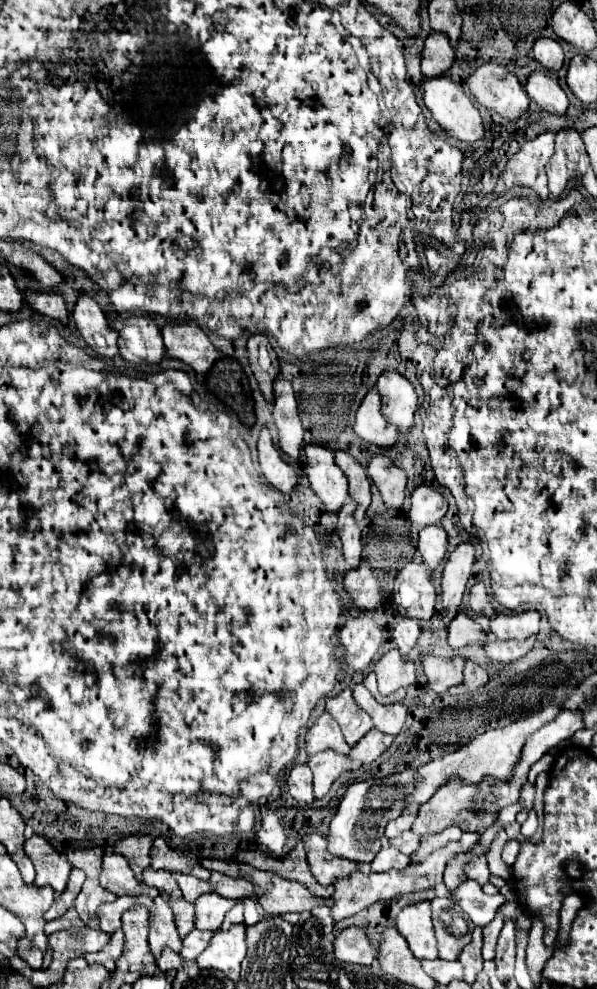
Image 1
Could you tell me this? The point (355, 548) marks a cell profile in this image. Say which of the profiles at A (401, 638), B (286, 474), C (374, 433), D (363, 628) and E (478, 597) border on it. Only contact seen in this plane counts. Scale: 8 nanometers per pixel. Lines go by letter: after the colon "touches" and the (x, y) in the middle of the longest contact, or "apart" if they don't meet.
A: apart
B: apart
C: apart
D: apart
E: apart

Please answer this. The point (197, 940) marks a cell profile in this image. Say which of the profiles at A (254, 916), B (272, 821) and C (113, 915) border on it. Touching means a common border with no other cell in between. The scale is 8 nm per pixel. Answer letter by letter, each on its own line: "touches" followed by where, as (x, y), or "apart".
A: apart
B: apart
C: apart

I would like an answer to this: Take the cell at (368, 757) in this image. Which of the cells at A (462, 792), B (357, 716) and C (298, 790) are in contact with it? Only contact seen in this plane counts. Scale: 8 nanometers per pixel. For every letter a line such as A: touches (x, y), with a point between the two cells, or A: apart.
A: apart
B: touches (361, 738)
C: apart

